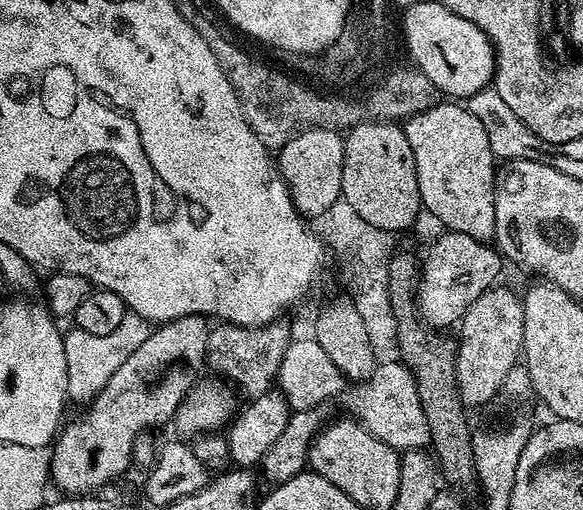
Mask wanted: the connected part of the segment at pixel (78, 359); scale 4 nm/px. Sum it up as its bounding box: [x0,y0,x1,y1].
[62,311,152,405]

